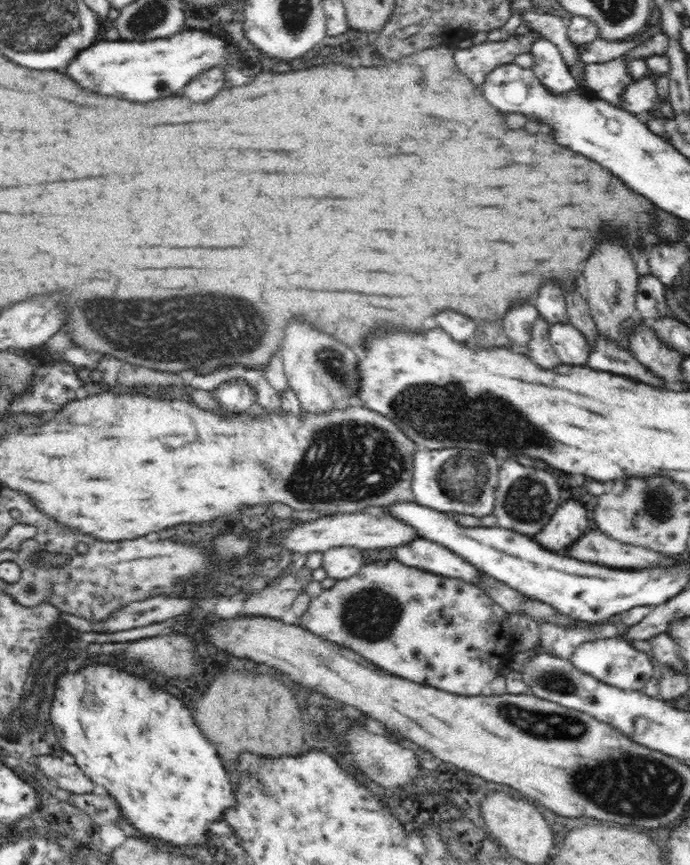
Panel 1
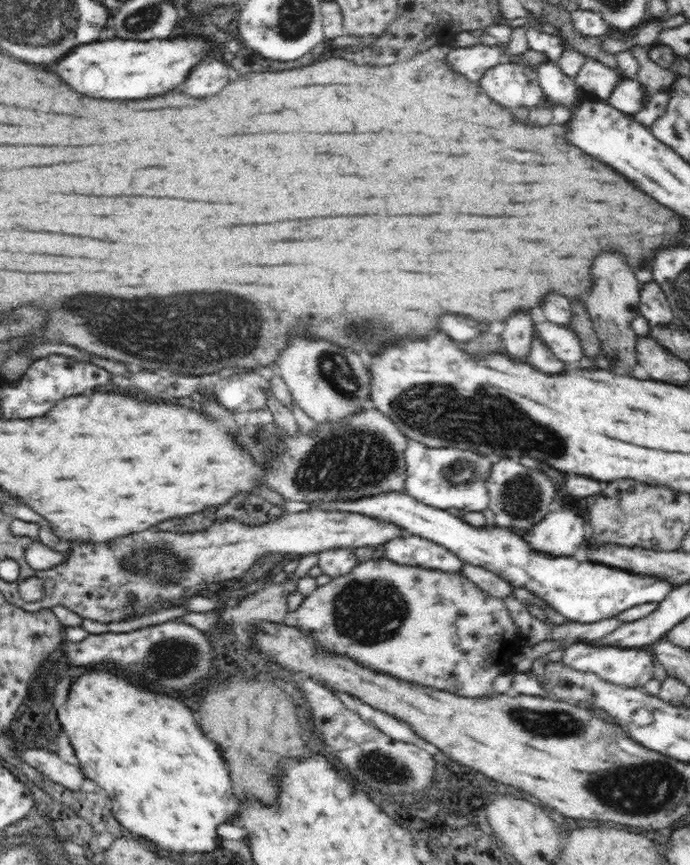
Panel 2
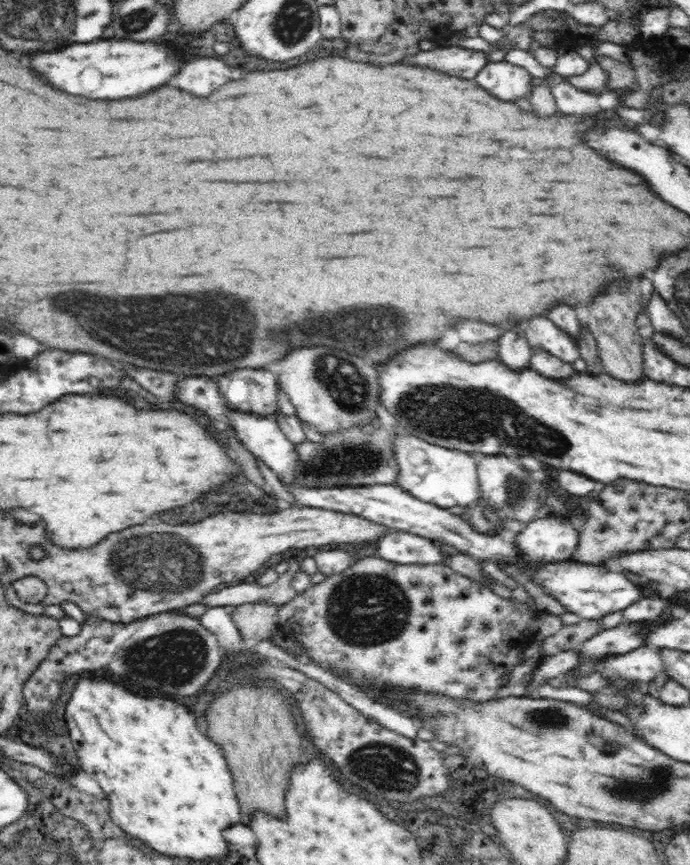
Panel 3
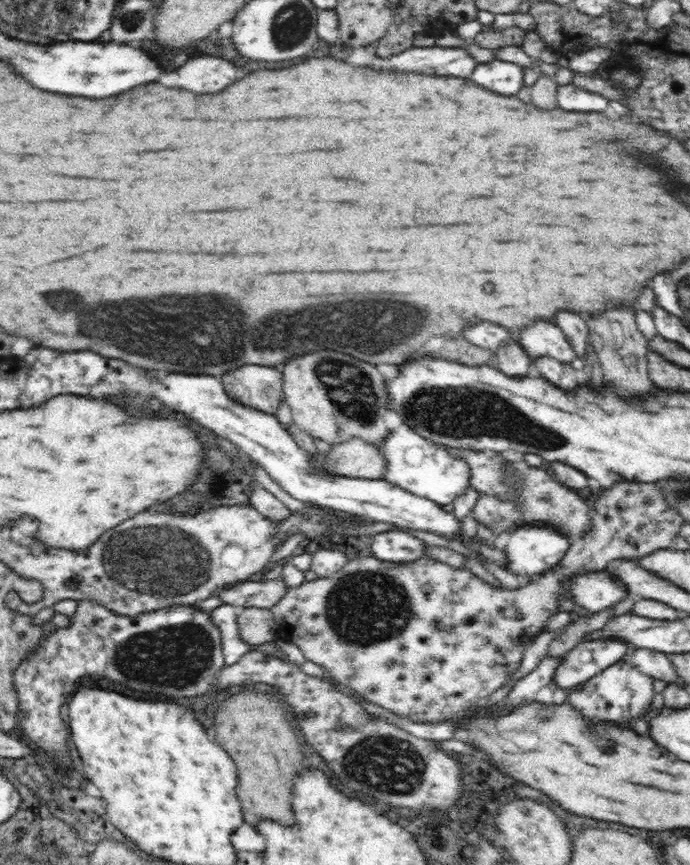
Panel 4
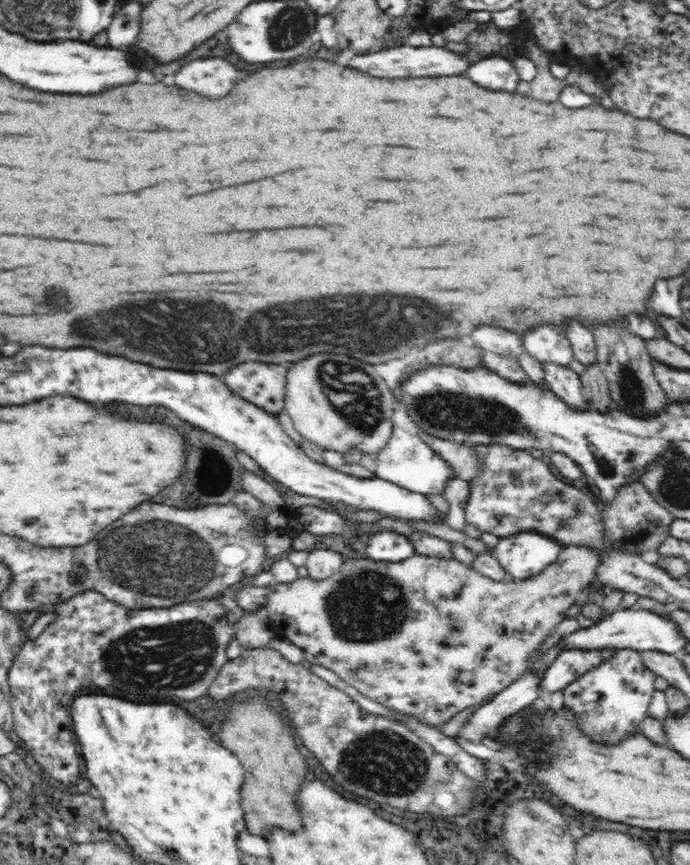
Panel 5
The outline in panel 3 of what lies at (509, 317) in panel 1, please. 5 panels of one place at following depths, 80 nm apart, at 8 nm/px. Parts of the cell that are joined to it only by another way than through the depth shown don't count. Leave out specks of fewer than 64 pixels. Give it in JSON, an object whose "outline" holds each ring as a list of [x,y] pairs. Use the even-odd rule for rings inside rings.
{"outline":[[[512,328],[505,330],[504,334],[496,340],[498,342],[498,356],[500,360],[510,368],[529,367],[532,347],[526,341],[524,328]]]}

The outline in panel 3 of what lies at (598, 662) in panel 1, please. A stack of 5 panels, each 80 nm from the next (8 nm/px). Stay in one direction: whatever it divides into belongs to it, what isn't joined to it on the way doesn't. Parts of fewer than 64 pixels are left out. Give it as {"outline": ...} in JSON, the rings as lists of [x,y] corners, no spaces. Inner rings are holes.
{"outline":[[[642,646],[626,654],[606,657],[598,670],[606,678],[618,677],[626,682],[637,681],[645,684],[666,673],[661,656],[650,646]],[[572,649],[559,652],[554,656],[543,656],[541,662],[533,672],[533,680],[530,681],[530,690],[526,690],[524,696],[529,696],[533,692],[533,688],[551,683],[551,679],[560,679],[564,674],[568,674],[572,668],[576,668],[576,664],[580,664],[580,651]]]}

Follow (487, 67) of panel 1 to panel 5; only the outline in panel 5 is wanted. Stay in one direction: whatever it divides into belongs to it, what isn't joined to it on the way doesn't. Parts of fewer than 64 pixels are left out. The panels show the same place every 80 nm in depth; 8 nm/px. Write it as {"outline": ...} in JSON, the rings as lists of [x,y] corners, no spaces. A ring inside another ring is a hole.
{"outline":[[[399,45],[389,49],[381,49],[375,53],[365,53],[358,55],[350,62],[352,68],[366,72],[370,76],[378,78],[404,78],[404,76],[456,76],[467,72],[470,61],[456,53],[446,49],[446,47],[436,47],[434,45],[424,47],[414,47],[410,45]]]}

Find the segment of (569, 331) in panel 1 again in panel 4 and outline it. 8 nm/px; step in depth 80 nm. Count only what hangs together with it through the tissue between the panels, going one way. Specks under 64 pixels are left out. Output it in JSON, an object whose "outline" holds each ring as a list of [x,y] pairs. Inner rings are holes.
{"outline":[[[550,320],[532,322],[530,326],[522,328],[520,334],[517,333],[517,338],[532,359],[546,356],[556,361],[570,363],[577,357],[574,347],[562,329]]]}

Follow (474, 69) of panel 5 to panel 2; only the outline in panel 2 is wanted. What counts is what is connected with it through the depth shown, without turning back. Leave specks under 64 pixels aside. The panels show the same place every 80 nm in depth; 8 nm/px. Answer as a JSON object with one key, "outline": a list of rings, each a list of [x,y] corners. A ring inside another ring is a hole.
{"outline":[[[508,60],[488,68],[478,83],[496,104],[506,108],[534,108],[548,99],[536,71]]]}

